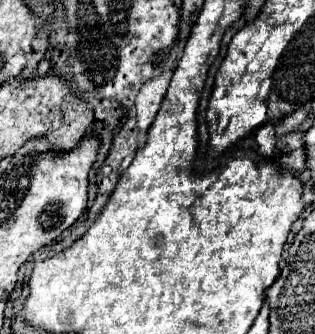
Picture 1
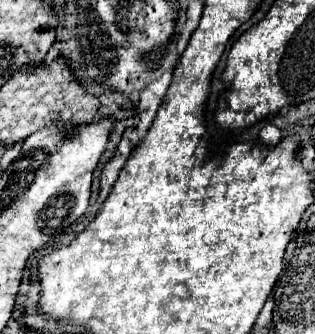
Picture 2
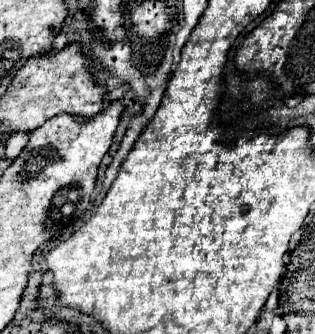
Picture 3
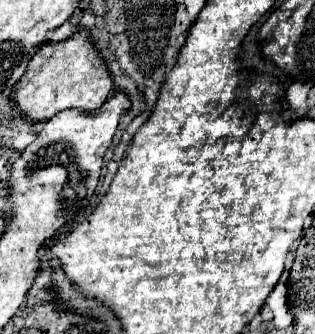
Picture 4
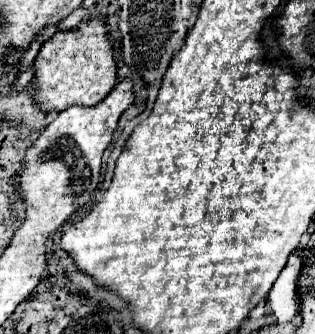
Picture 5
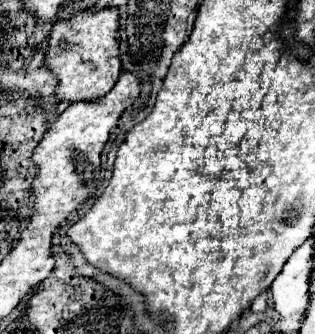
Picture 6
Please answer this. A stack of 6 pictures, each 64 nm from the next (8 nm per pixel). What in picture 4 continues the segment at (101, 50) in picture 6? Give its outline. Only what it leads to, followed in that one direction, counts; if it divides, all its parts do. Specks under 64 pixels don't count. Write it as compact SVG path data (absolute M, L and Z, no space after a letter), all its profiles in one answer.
M76 32L64 42L46 42L32 56L26 72L22 74L16 90L12 92L12 108L24 114L32 122L50 120L54 114L66 108L80 112L98 110L112 92L112 80L108 70L102 66L102 58L96 48L88 42L86 32Z

